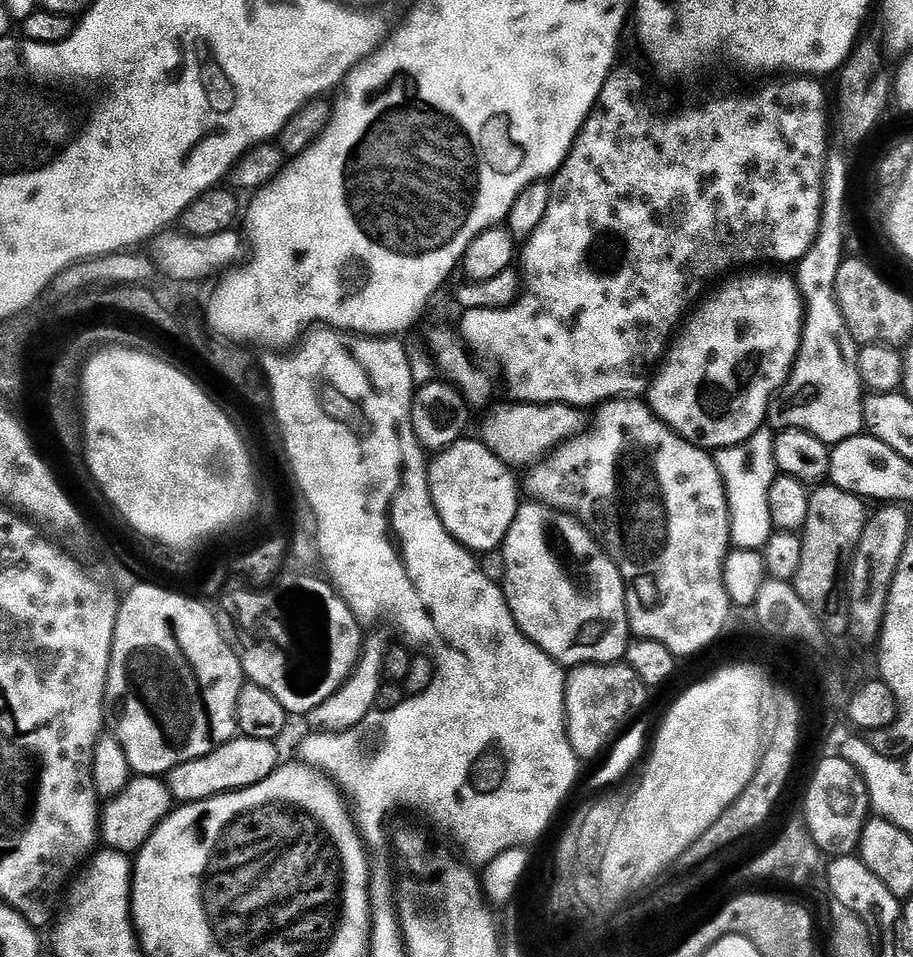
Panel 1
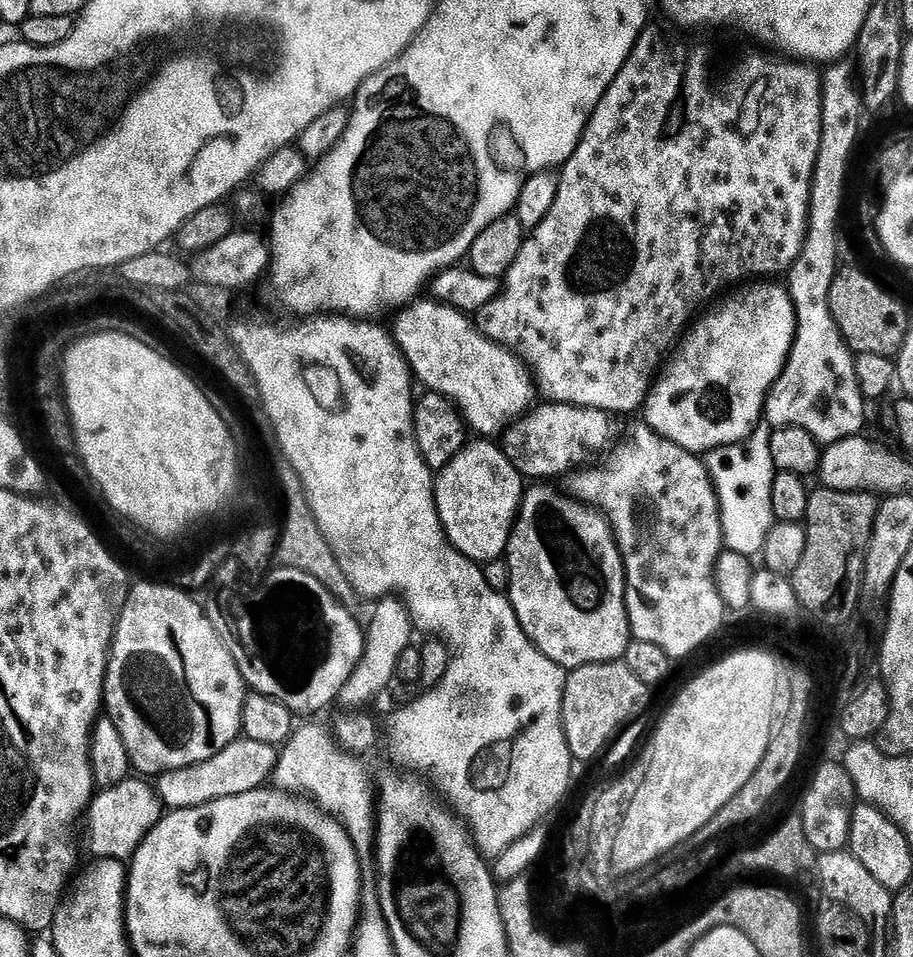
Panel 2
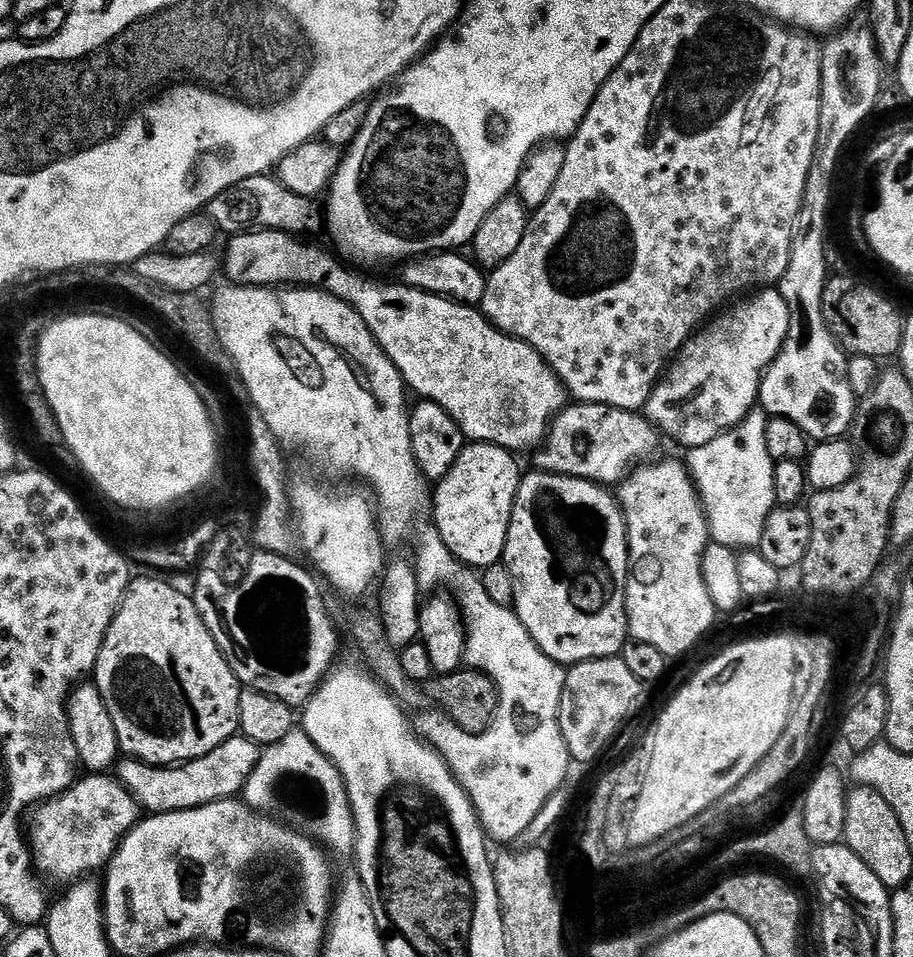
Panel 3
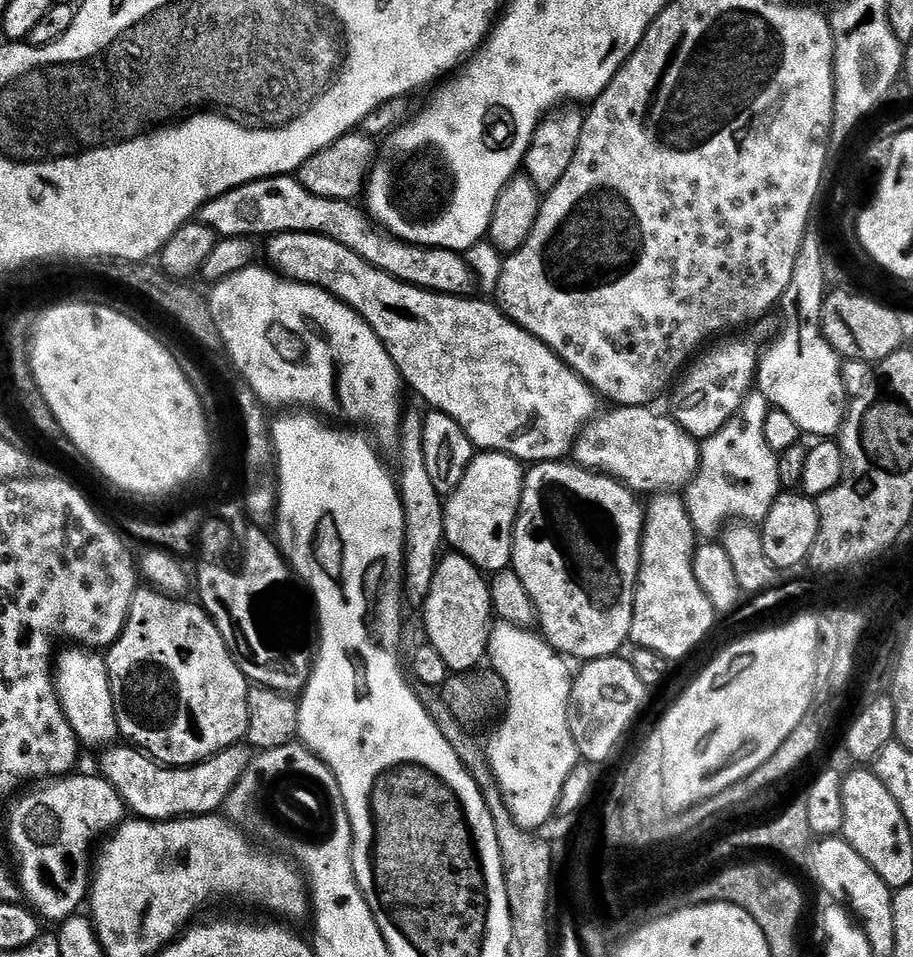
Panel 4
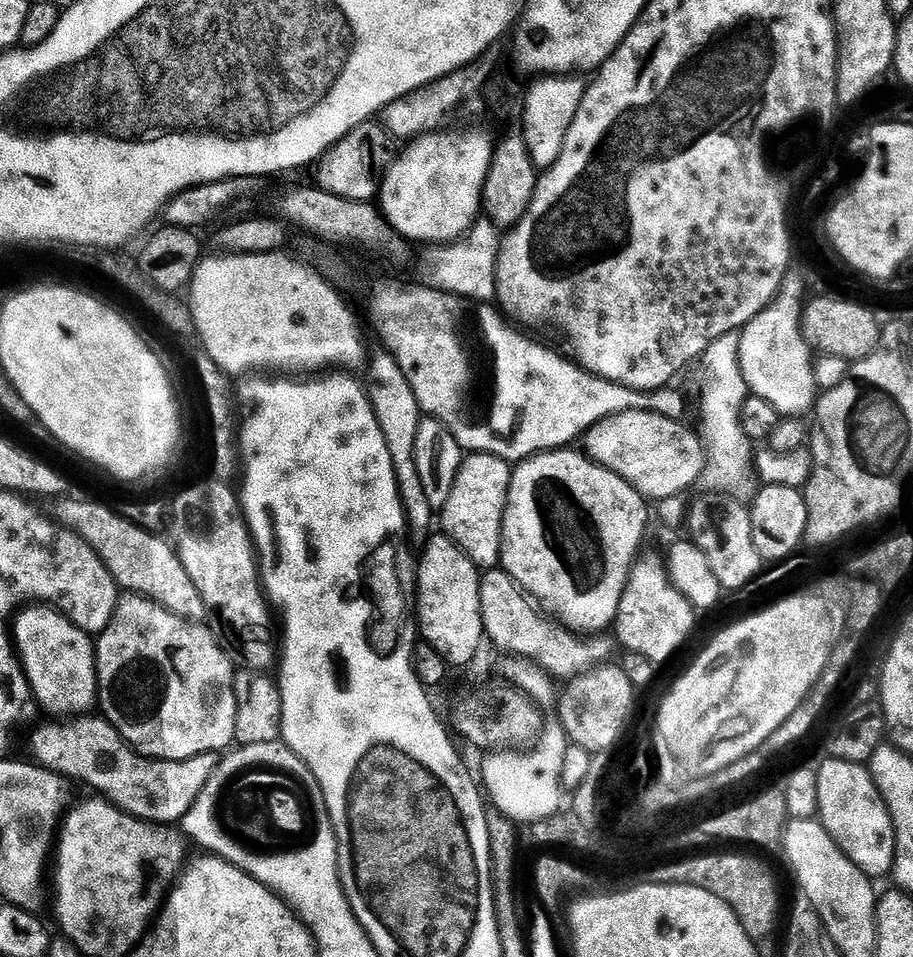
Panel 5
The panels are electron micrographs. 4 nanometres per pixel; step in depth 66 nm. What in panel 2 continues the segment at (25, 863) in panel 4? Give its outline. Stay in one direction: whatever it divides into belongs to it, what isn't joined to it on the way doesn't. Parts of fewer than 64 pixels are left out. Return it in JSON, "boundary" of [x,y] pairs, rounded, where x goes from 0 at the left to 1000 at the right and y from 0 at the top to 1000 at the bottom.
{"boundary":[[[141,813],[124,823],[106,827],[96,841],[96,886],[102,896],[116,899],[143,900],[145,893],[153,887],[160,871],[181,852],[182,841],[170,822],[161,814]]]}

